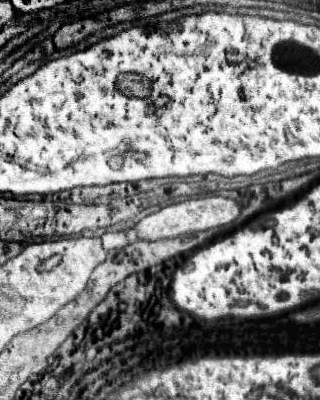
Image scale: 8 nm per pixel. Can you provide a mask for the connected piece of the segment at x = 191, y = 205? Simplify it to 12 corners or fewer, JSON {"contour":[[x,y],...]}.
{"contour":[[201,194],[144,217],[138,239],[156,241],[236,221],[234,199]]}

